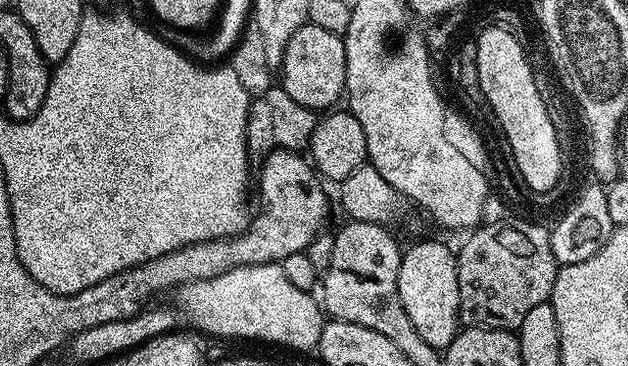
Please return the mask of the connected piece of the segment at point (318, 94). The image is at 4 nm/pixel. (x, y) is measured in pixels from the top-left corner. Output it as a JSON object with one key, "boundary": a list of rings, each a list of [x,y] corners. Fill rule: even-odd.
{"boundary":[[[306,24],[294,31],[290,43],[286,43],[286,55],[278,70],[284,76],[282,87],[286,94],[302,107],[317,111],[328,111],[336,100],[345,96],[346,51],[344,38],[339,33],[331,33],[322,27]]]}

